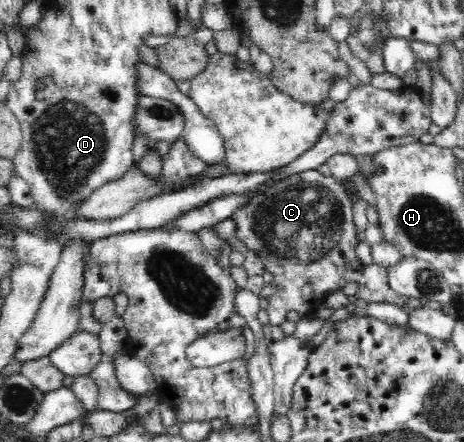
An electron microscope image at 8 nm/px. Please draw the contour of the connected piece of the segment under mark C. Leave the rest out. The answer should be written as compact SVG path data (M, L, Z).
M309 170L280 180L263 192L259 192L241 210L237 210L230 220L237 223L235 237L256 252L263 260L264 270L274 276L273 294L268 297L269 324L280 326L287 320L287 313L295 311L301 316L311 316L320 310L323 300L329 294L340 291L349 282L357 282L358 290L354 299L369 303L386 303L403 308L405 311L423 307L423 300L410 300L396 294L388 283L387 268L372 263L364 265L355 249L358 247L357 230L353 221L353 202L345 186L332 176L323 176L317 170Z

